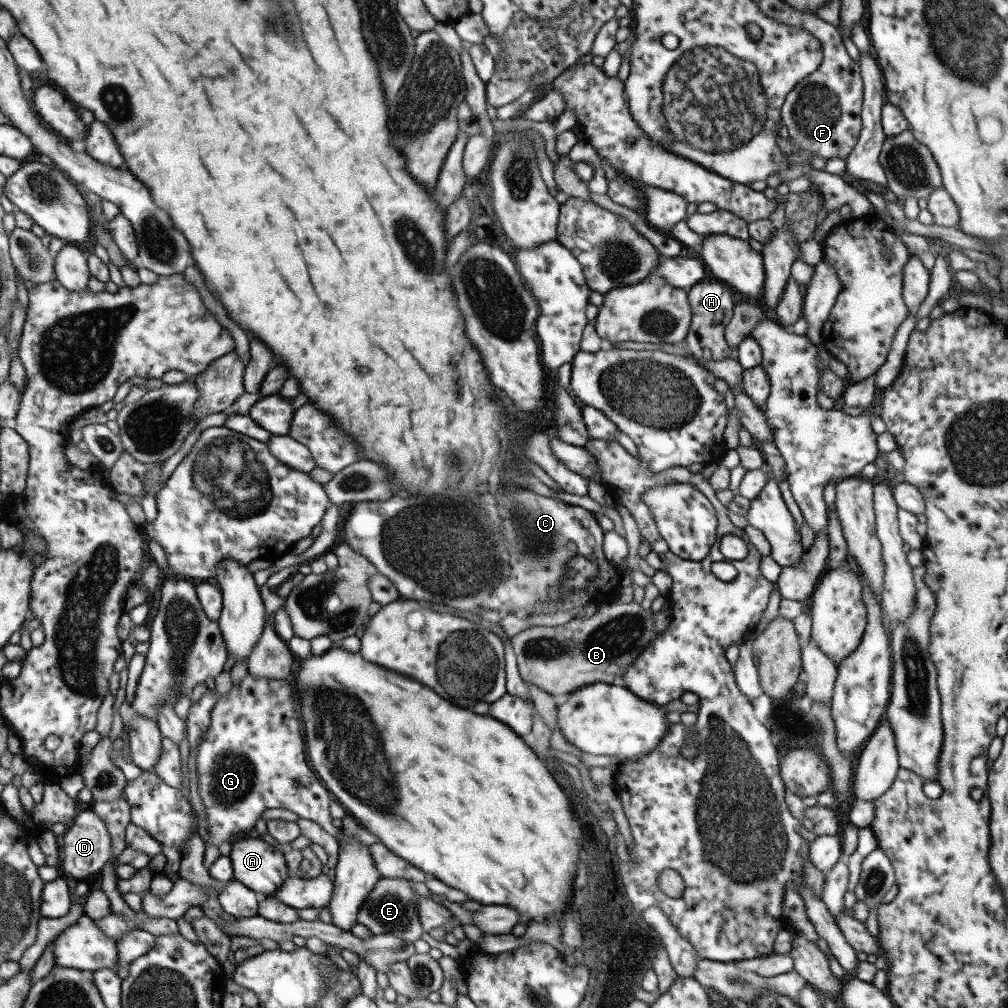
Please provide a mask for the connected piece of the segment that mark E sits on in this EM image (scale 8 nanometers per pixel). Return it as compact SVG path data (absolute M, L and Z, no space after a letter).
M380 876L375 886L371 888L370 894L363 900L355 916L355 922L365 925L373 935L390 934L413 942L421 938L421 933L425 932L417 918L417 910L415 910L417 899L419 899L419 894L409 886L405 878Z

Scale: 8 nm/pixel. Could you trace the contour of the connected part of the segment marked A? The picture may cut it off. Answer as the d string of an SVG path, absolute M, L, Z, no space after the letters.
M260 838L233 840L230 847L232 878L260 897L269 897L291 876L283 853Z

